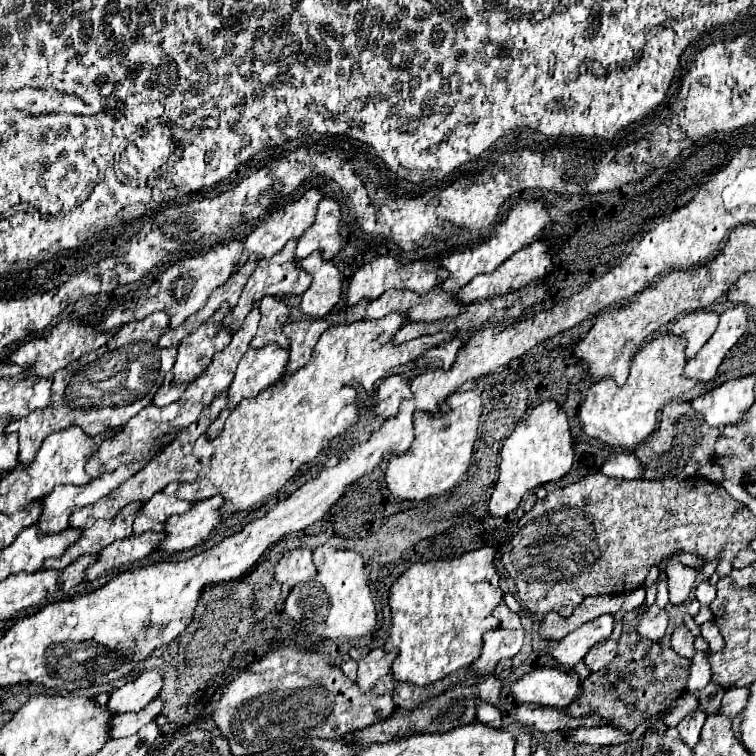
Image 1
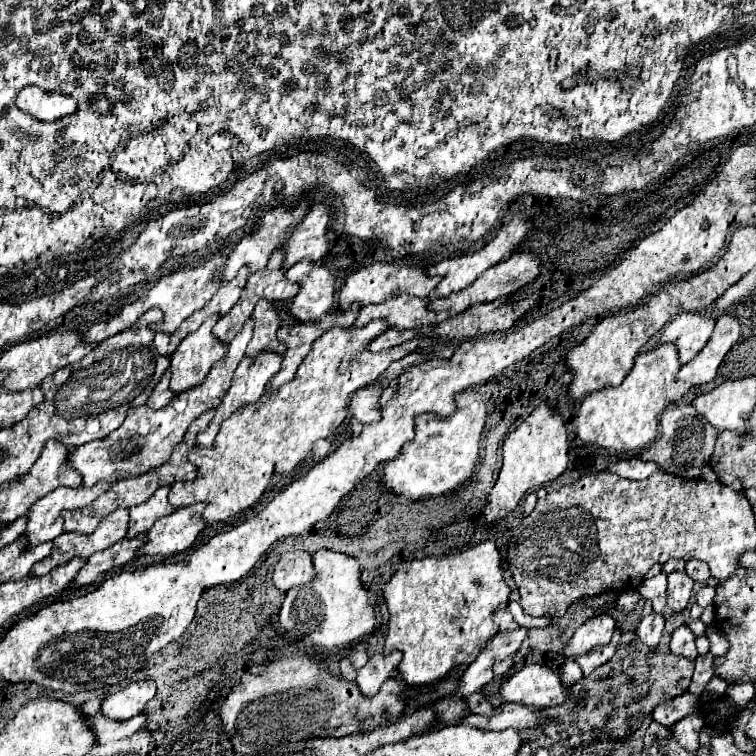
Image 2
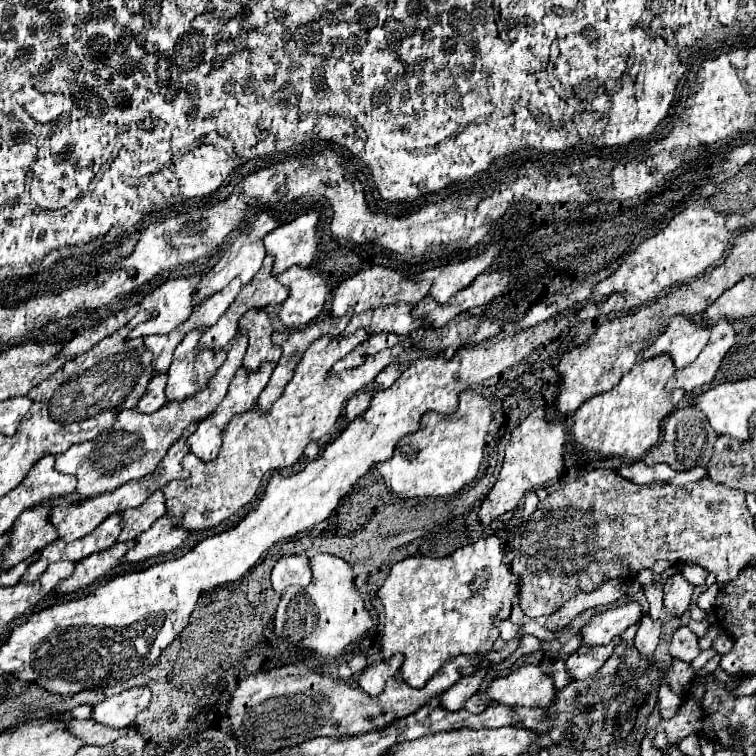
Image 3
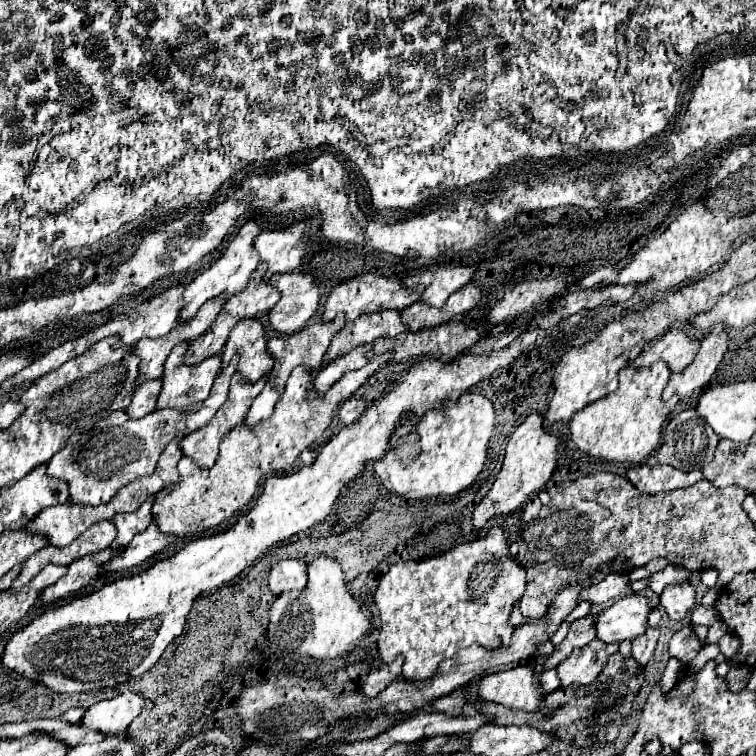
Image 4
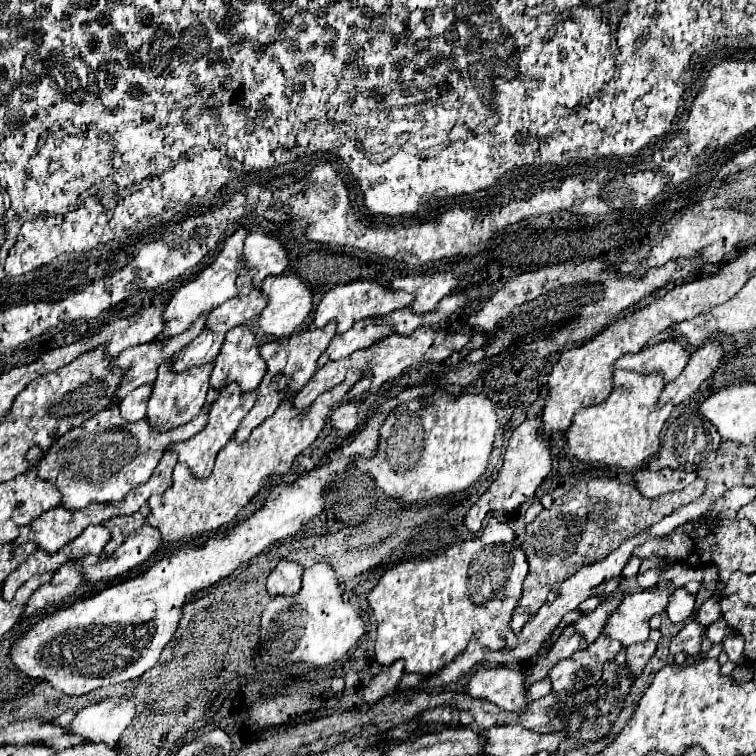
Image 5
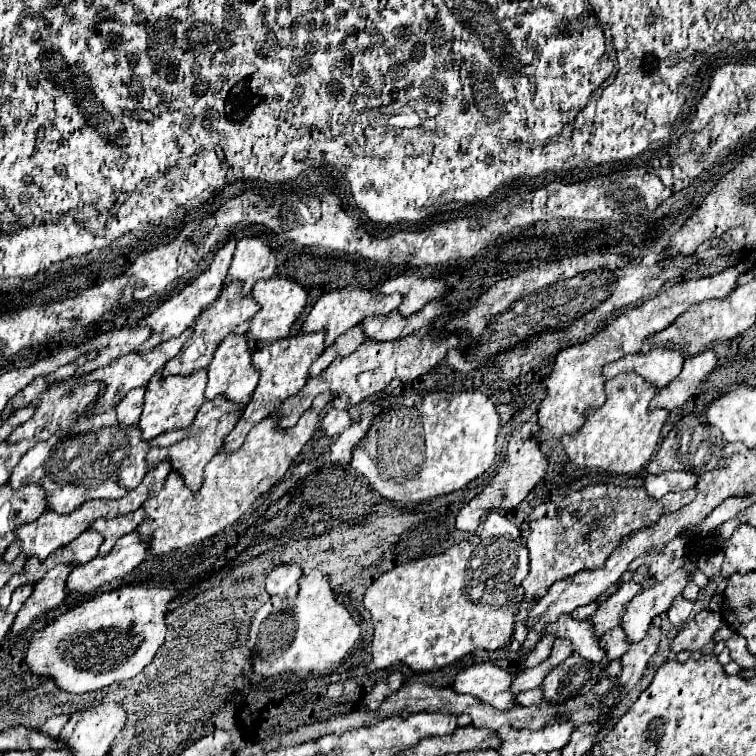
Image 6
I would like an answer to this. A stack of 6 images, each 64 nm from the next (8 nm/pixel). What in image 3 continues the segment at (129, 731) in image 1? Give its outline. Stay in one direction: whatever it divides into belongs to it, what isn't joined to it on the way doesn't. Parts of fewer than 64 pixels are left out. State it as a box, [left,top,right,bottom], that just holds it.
[68,718,134,744]

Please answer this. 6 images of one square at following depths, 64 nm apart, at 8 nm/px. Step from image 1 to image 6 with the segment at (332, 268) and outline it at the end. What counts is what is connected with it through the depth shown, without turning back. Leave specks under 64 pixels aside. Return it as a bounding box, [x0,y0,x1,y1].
[248,276,308,342]

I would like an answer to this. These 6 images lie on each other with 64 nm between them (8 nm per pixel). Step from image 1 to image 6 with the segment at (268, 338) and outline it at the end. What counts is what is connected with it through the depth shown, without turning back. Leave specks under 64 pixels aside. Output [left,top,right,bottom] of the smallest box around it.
[206,332,260,404]

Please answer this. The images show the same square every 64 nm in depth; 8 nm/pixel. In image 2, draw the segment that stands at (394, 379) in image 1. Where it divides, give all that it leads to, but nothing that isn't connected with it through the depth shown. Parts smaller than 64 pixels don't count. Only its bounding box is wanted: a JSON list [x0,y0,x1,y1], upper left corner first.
[350,384,384,424]

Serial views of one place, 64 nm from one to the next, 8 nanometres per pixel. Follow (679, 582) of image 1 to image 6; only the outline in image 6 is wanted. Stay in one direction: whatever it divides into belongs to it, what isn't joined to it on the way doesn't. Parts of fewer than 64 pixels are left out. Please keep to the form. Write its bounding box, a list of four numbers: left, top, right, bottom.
[668,596,694,626]

